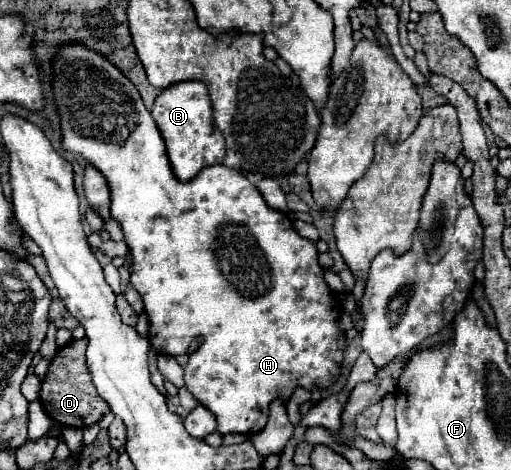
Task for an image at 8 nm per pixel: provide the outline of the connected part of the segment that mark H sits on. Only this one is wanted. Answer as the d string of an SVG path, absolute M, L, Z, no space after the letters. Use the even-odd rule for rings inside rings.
M84 45L60 47L60 53L56 55L56 61L54 61L54 99L58 105L58 113L62 117L62 133L64 133L62 147L66 151L80 153L86 161L90 161L96 169L100 169L100 173L108 179L110 193L112 193L112 219L120 221L120 225L124 229L124 241L130 249L130 259L132 259L130 283L140 293L140 297L144 301L144 311L150 319L148 341L150 341L152 349L158 355L178 357L178 355L190 353L188 347L196 337L204 339L204 343L194 353L188 355L188 365L184 367L186 389L194 395L194 399L198 403L202 403L206 409L212 411L212 415L216 417L216 423L218 423L216 431L220 435L258 433L266 427L272 401L280 399L282 403L288 403L288 399L296 387L304 387L308 391L318 387L322 391L322 389L328 389L332 383L336 383L342 373L342 361L344 361L344 349L346 349L346 335L340 329L342 305L338 303L338 297L334 297L334 293L330 291L330 287L324 281L322 267L318 263L318 251L316 251L314 243L310 239L300 237L294 231L290 217L284 215L282 211L268 207L264 197L260 195L260 191L246 177L242 177L236 169L228 169L224 165L212 165L212 167L202 169L200 175L196 177L196 181L188 181L188 183L178 181L170 169L162 135L158 133L158 127L156 127L150 111L144 107L138 89L134 89L134 85L128 81L128 77L122 77L120 69L114 69L114 65L110 65L106 59L102 59L102 55L86 49Z

